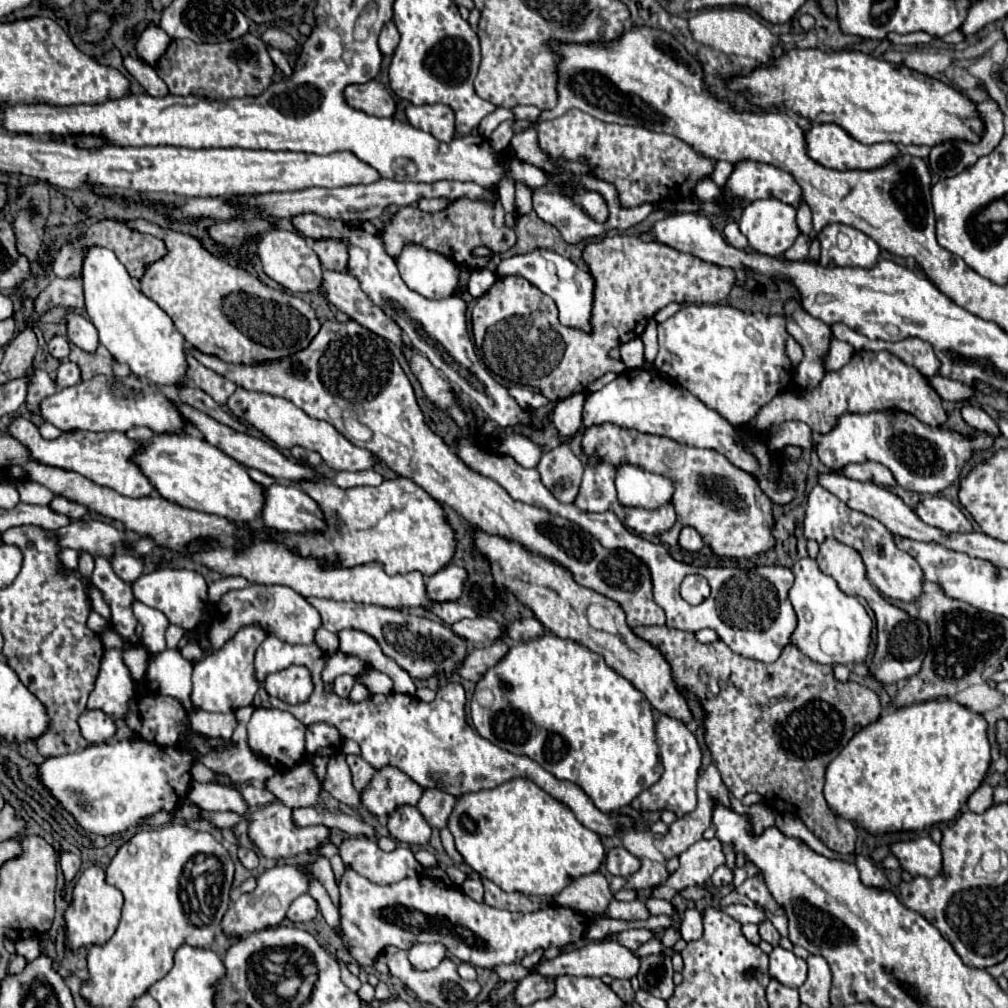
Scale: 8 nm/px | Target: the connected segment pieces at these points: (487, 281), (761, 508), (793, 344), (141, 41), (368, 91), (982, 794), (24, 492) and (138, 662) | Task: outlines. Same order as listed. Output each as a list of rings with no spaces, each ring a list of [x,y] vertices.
[[[487,268],[473,270],[467,290],[469,290],[469,294],[471,294],[473,298],[479,298],[479,296],[483,296],[483,294],[491,288],[491,284],[493,284],[495,280],[497,280],[497,274],[491,272],[491,270],[487,270]]]
[[[591,426],[583,434],[583,452],[589,456],[597,454],[613,466],[621,466],[625,462],[641,466],[647,472],[667,476],[675,484],[671,502],[677,510],[677,526],[673,526],[669,534],[661,534],[661,540],[669,546],[677,546],[677,538],[685,526],[695,528],[703,542],[719,556],[751,558],[775,544],[775,538],[771,536],[773,504],[759,490],[757,480],[751,474],[735,468],[715,450],[691,448],[665,436],[641,434],[619,426]]]
[[[789,336],[787,342],[785,342],[785,354],[793,362],[793,366],[797,366],[803,360],[803,348],[801,348],[801,344],[793,336]]]
[[[149,26],[141,32],[141,38],[137,38],[135,48],[149,66],[155,66],[157,58],[161,58],[161,54],[167,50],[169,42],[171,38],[159,26]]]
[[[377,80],[361,86],[349,86],[349,90],[345,90],[345,98],[349,106],[363,110],[365,114],[371,114],[371,116],[395,114],[395,100],[387,92],[387,88]]]
[[[987,782],[981,784],[981,786],[969,796],[969,800],[967,800],[967,808],[969,808],[971,812],[975,812],[975,814],[985,812],[991,804],[993,804],[993,788],[991,788]]]
[[[21,480],[17,484],[17,492],[19,492],[23,504],[43,504],[43,506],[47,506],[55,498],[55,494],[47,486],[31,482],[31,480]]]
[[[133,646],[133,648],[125,650],[125,664],[129,666],[129,670],[137,682],[145,682],[149,658],[151,658],[151,654],[149,654],[149,650],[145,650],[145,646]]]

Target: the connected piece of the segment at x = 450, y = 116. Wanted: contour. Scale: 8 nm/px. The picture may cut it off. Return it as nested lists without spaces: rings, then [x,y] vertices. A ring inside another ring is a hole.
[[[445,104],[433,106],[407,106],[407,120],[413,128],[433,134],[441,142],[451,142],[455,138],[455,114]]]

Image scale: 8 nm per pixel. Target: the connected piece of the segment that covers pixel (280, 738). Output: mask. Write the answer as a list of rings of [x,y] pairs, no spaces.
[[[255,708],[247,724],[247,738],[251,752],[279,772],[293,770],[295,766],[299,766],[309,758],[305,750],[305,726],[289,712],[281,712],[273,708]]]

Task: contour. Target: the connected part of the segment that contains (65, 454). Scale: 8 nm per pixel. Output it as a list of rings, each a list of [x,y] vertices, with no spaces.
[[[15,418],[5,432],[13,438],[17,438],[27,450],[31,460],[51,466],[51,468],[61,468],[61,470],[69,470],[69,472],[77,472],[83,478],[91,480],[97,486],[105,486],[115,490],[121,496],[127,498],[143,498],[149,496],[153,492],[153,486],[149,484],[149,480],[141,474],[141,470],[129,460],[131,454],[137,448],[137,442],[129,440],[123,432],[87,432],[87,430],[71,430],[71,432],[63,432],[59,438],[55,440],[45,440],[37,426],[31,420],[25,418]]]

